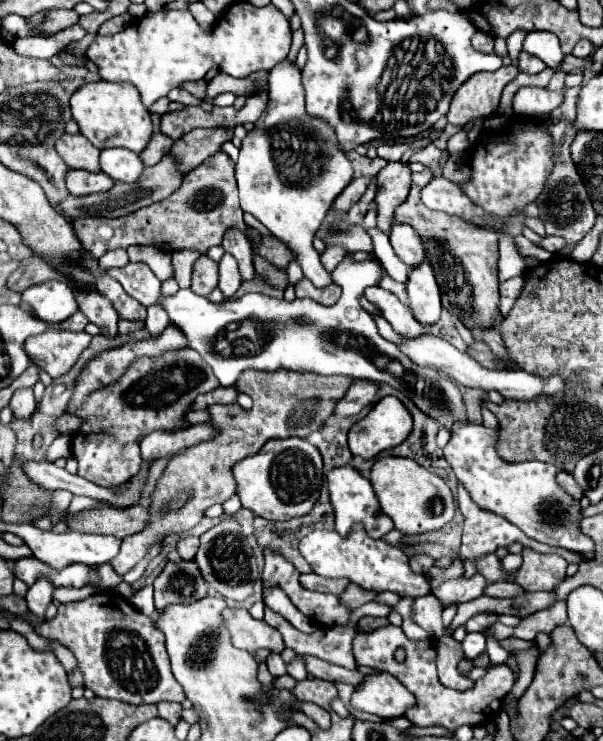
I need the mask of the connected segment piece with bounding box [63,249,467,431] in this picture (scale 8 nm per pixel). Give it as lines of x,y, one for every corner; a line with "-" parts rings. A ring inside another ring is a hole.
85,249
73,261
63,261
63,265
77,265
89,271
95,279
111,277
119,281
127,295
137,299
141,305
149,307
153,303
165,305
169,321
183,329
189,337
189,347
201,353
201,357
211,365
215,377
223,387
237,383
239,375
247,369
255,371
297,371
297,373
321,373
321,375
347,375
353,379
369,379
377,383
387,383
395,389
409,393
409,399
437,419
449,431
453,421
467,421
465,407
461,407
461,393
451,389
453,383
441,379
437,371
421,369
395,347
395,343
383,339
377,333
373,317
359,305
359,297
371,285
387,275
385,267
375,259
355,261
353,253
347,253
343,261
332,271
333,282
342,289
341,299
333,307
315,303
313,299
277,299
263,293
247,293
239,299
227,299
221,303
211,303
207,297
195,295
191,289
179,289
175,297
161,297
161,281
145,263
127,263
121,269
101,269
99,261
-
333,333
351,333
351,341
345,347
333,341
-
397,361
391,373
391,363

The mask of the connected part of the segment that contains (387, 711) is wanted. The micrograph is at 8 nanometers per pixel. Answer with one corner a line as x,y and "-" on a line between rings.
387,671
365,675
351,695
351,707
373,713
381,719
401,717
415,705
415,697

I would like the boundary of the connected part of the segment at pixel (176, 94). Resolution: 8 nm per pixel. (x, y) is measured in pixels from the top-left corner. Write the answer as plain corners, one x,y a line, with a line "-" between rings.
180,87
171,90
167,97
170,101
179,102
187,106
197,105
203,107
203,109
207,109
207,111
211,111
211,109
214,107
214,105
212,106
207,101
196,99
190,93

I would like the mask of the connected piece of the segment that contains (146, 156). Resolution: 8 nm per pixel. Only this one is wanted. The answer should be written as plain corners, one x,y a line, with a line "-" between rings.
161,131
159,133
155,133
153,135
153,141
147,145
147,149
139,155
141,157
141,161
149,167
149,165
155,165
157,161
161,161
169,151
171,151
171,147
173,147
173,139
171,137
167,137
167,135
163,135

